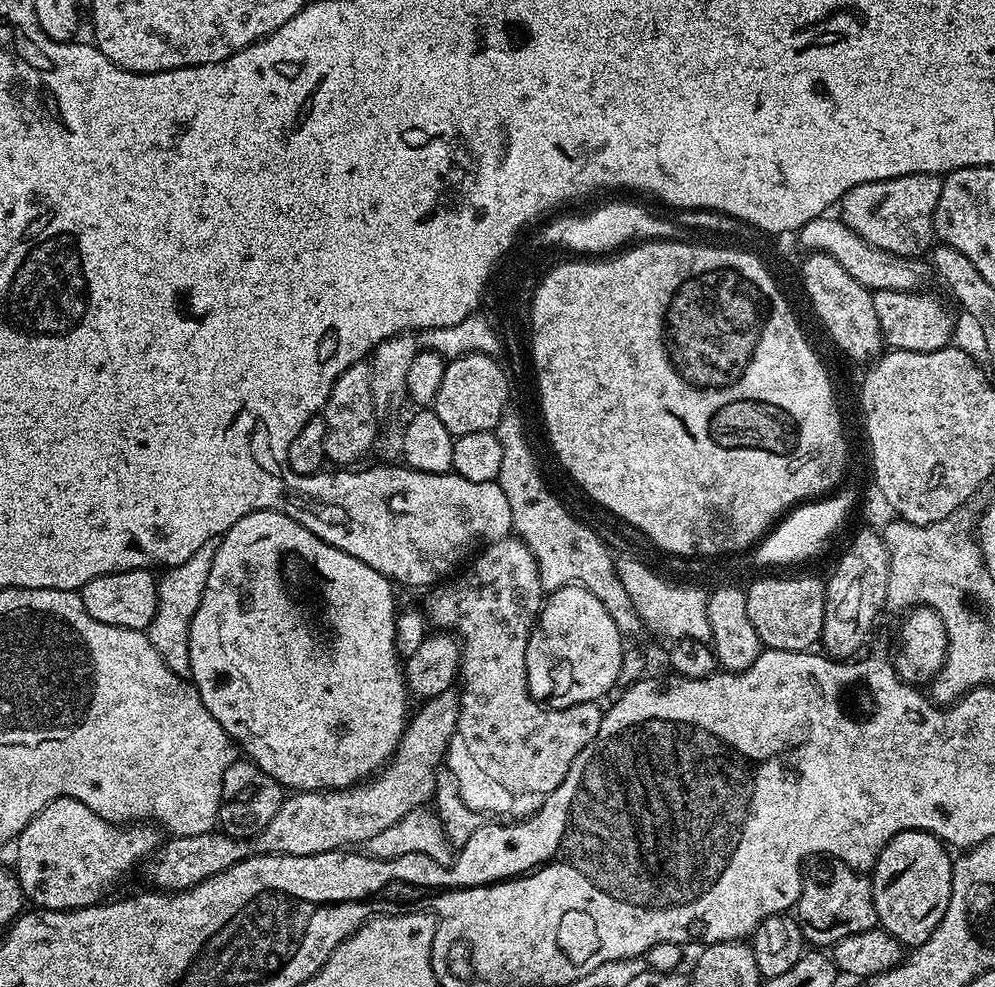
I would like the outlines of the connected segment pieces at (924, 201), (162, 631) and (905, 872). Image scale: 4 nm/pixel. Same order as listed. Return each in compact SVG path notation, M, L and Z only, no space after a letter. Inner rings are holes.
M919 172L889 180L866 182L854 186L840 199L838 216L844 221L847 228L852 230L854 234L858 234L858 238L868 242L870 246L878 246L878 250L886 250L890 254L920 258L934 244L934 210L938 206L938 198L941 194L942 179L935 172Z
M215 539L198 546L186 562L167 569L156 586L158 606L146 635L154 650L162 654L162 662L181 678L190 673L190 622L194 622L194 614L198 614L198 602L202 602L202 590L206 590L206 578L210 578L210 566L214 566L214 554L218 554L219 545L219 539Z
M899 832L882 850L876 865L870 869L872 901L879 927L901 945L916 948L942 922L946 906L950 906L953 857L944 841L929 832Z

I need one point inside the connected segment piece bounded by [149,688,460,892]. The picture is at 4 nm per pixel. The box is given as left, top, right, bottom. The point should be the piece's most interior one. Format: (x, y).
(307, 823)

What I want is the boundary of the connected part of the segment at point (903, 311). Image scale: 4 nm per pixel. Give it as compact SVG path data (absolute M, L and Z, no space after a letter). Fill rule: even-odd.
M878 290L872 293L874 314L878 316L880 333L884 335L885 345L895 351L933 352L939 348L949 347L952 340L952 316L948 308L928 290L915 292L895 292L894 290Z

